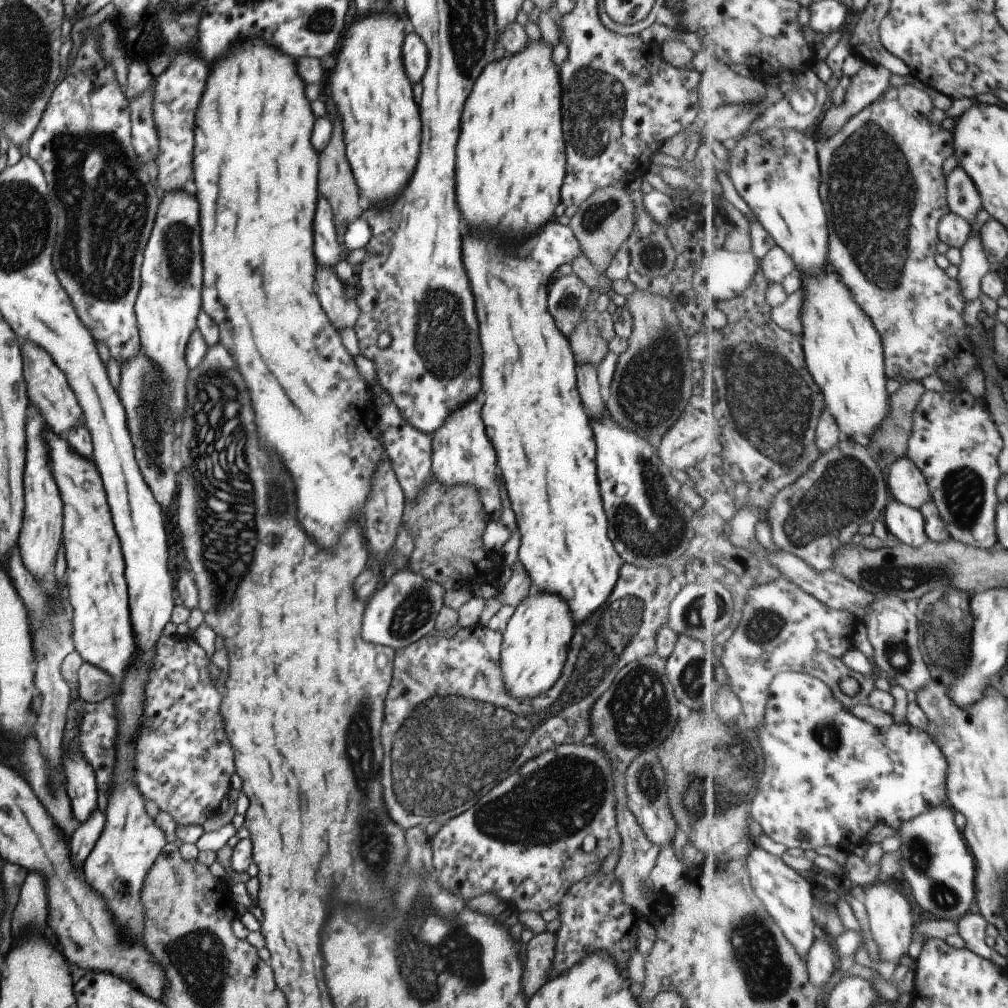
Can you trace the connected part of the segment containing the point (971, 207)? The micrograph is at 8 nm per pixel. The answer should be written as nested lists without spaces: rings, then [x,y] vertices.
[[[958,166],[948,175],[949,202],[954,213],[972,222],[984,210],[984,200],[976,182],[964,166]]]

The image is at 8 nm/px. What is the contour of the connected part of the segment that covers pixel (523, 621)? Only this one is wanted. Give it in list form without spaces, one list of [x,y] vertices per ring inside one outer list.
[[[532,589],[526,600],[515,608],[502,635],[499,655],[504,688],[520,700],[548,692],[564,670],[574,631],[574,618],[568,604],[556,594]]]

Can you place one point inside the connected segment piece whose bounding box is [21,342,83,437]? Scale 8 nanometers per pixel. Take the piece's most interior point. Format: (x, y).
(48, 389)

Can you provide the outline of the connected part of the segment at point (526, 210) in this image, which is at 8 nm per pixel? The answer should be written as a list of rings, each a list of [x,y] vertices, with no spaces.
[[[530,42],[524,46],[522,52],[518,54],[505,54],[500,60],[488,64],[482,74],[478,76],[466,100],[464,112],[462,112],[462,124],[460,124],[460,140],[458,140],[458,148],[456,148],[456,192],[458,192],[458,204],[460,204],[460,212],[464,222],[468,224],[470,230],[476,232],[500,232],[504,236],[510,238],[520,238],[526,236],[530,232],[536,232],[542,224],[554,219],[554,211],[561,202],[561,189],[564,184],[566,176],[566,146],[562,136],[562,86],[560,86],[560,74],[558,74],[558,67],[552,62],[553,49],[544,42]]]

